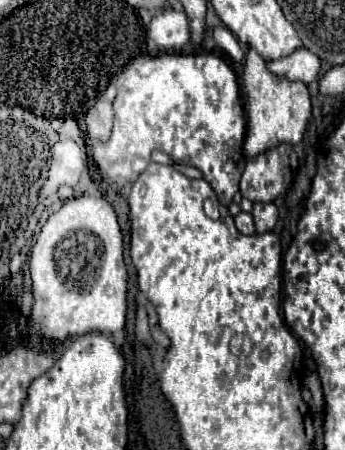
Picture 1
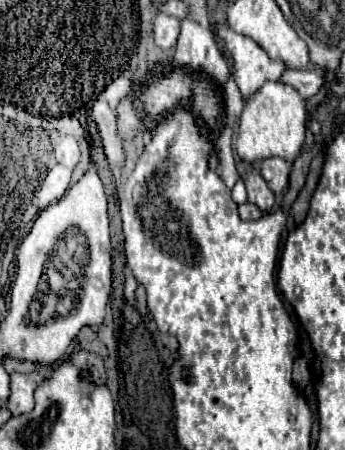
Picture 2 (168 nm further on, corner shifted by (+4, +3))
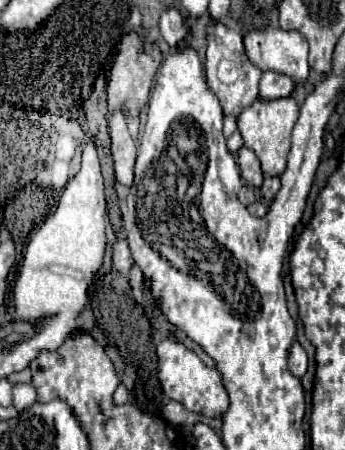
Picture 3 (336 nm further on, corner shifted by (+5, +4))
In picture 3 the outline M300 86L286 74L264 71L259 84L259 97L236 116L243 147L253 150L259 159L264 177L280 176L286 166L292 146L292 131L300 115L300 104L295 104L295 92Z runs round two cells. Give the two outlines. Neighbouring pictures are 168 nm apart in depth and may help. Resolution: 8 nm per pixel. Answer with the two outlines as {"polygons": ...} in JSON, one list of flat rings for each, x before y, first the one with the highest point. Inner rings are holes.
{"polygons":[[[272,70,264,71,259,84,259,97,264,100,274,100,294,96,293,90,299,88,297,82,286,74,279,74]],[[295,96,264,100,257,97,249,107,236,116,237,127,243,138,243,147,253,150,259,159,264,177,280,176,286,166,292,146,292,131,300,115,300,104]]]}

